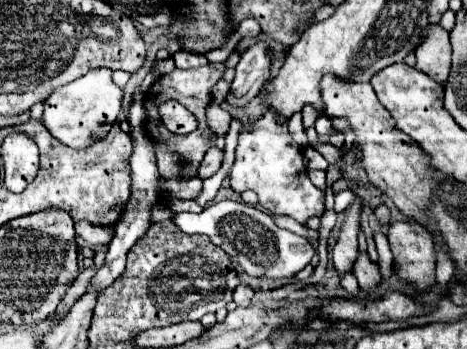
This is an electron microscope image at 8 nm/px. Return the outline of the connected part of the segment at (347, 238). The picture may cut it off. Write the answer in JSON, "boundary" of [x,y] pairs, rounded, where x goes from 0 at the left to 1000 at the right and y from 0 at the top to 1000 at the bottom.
{"boundary":[[[758,576],[741,593],[737,610],[741,610],[741,622],[737,622],[724,691],[711,713],[711,748],[715,748],[724,788],[754,782],[758,748],[767,736],[767,662],[771,662],[775,587],[767,576]]]}

